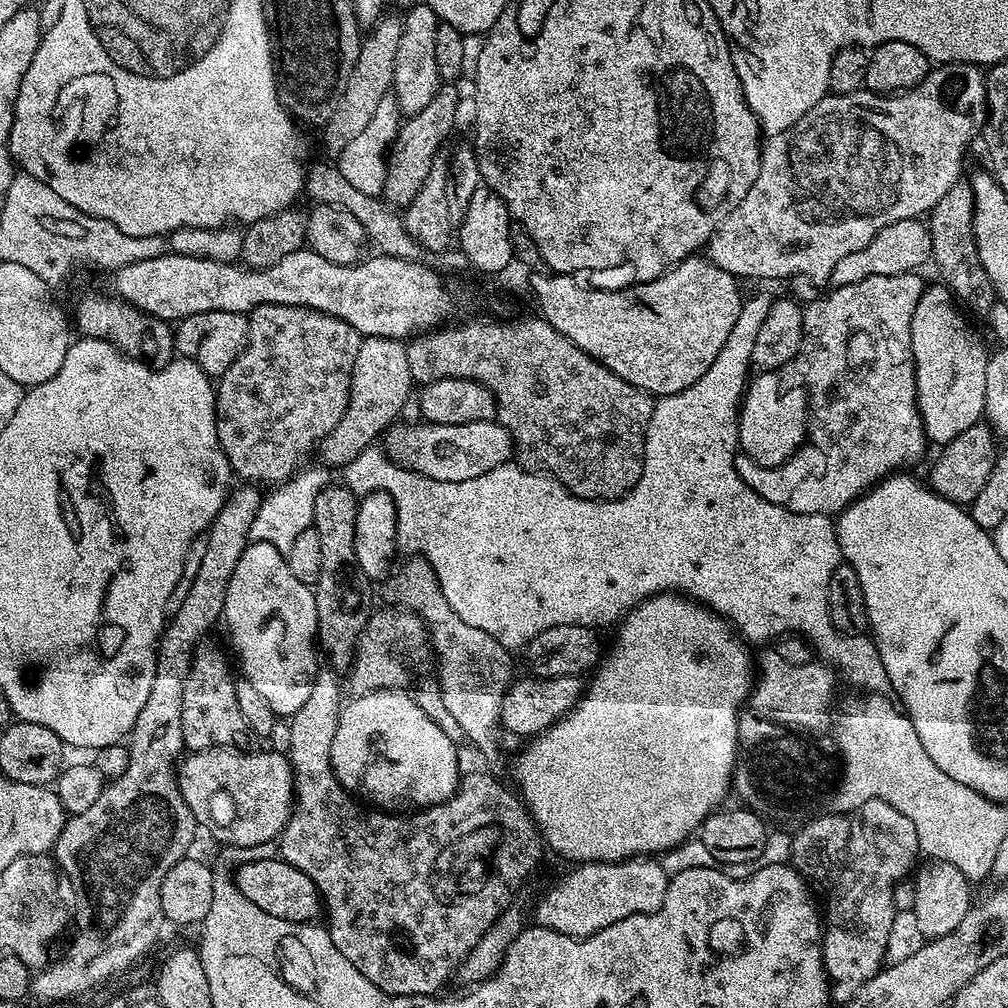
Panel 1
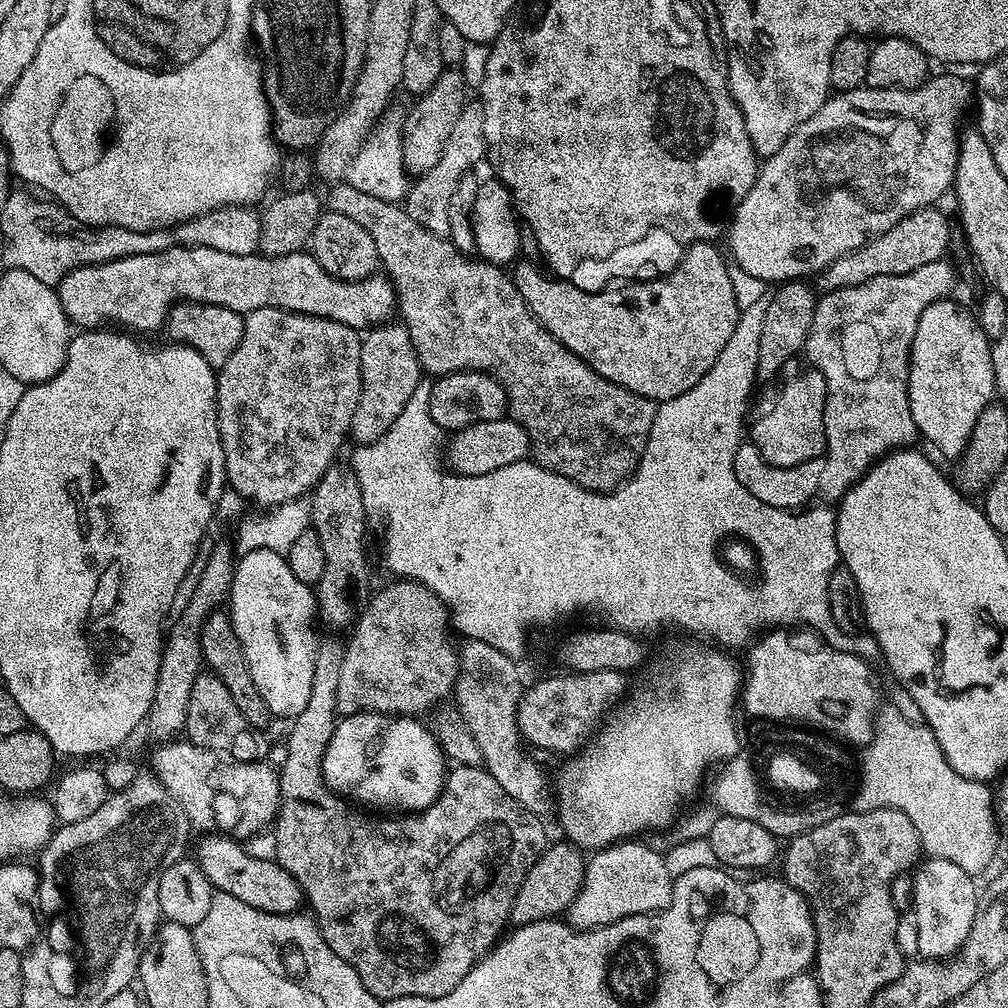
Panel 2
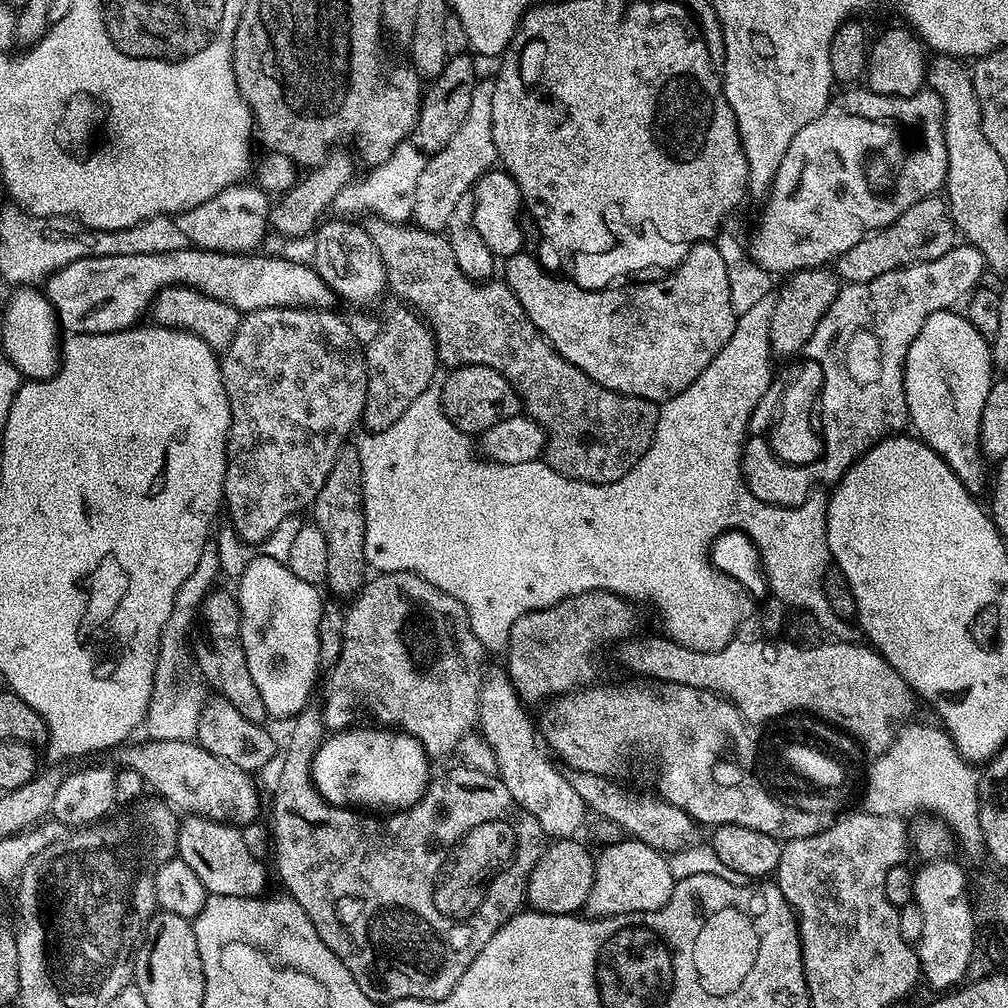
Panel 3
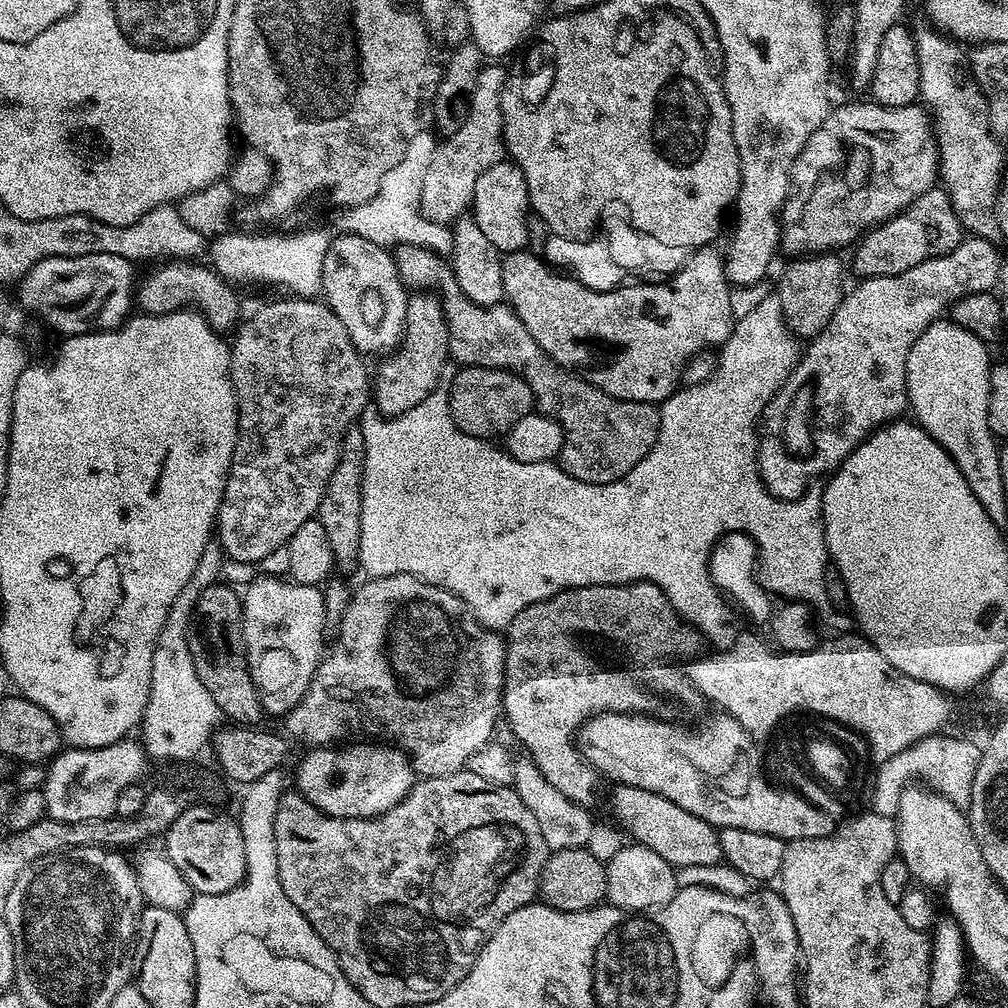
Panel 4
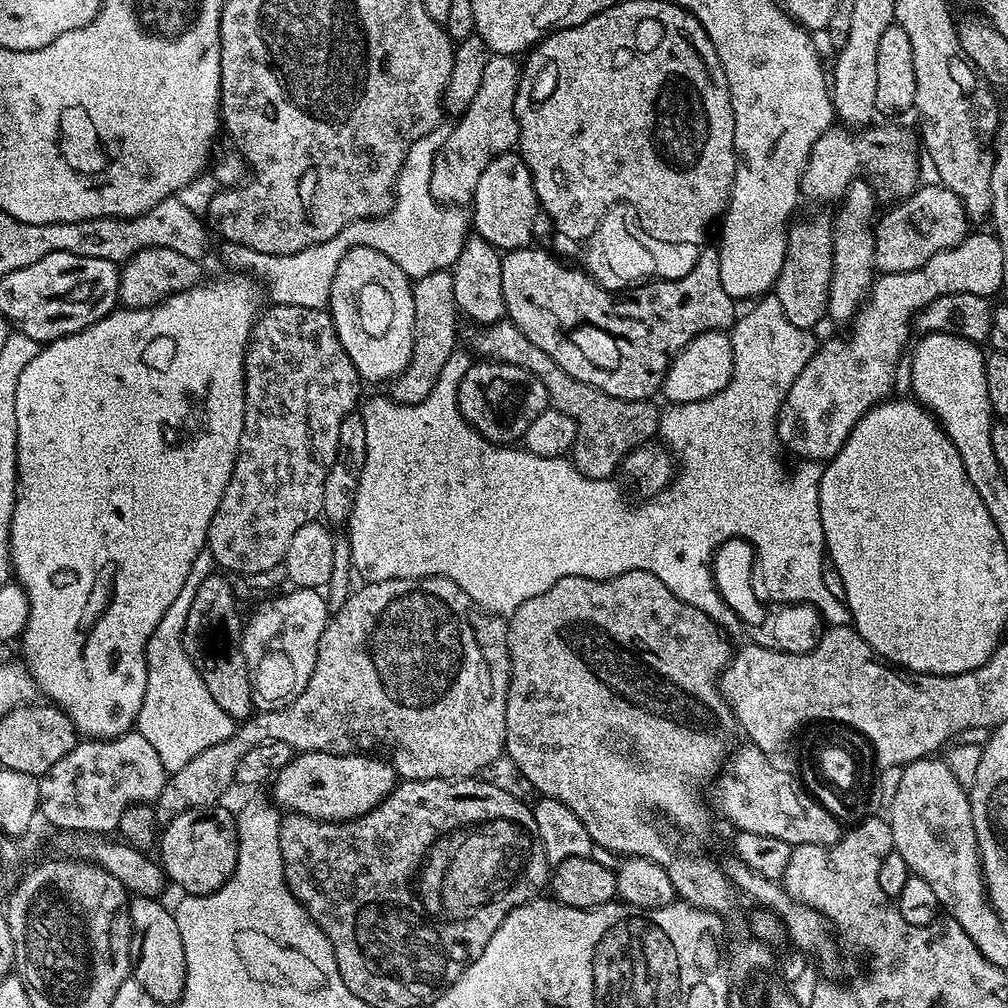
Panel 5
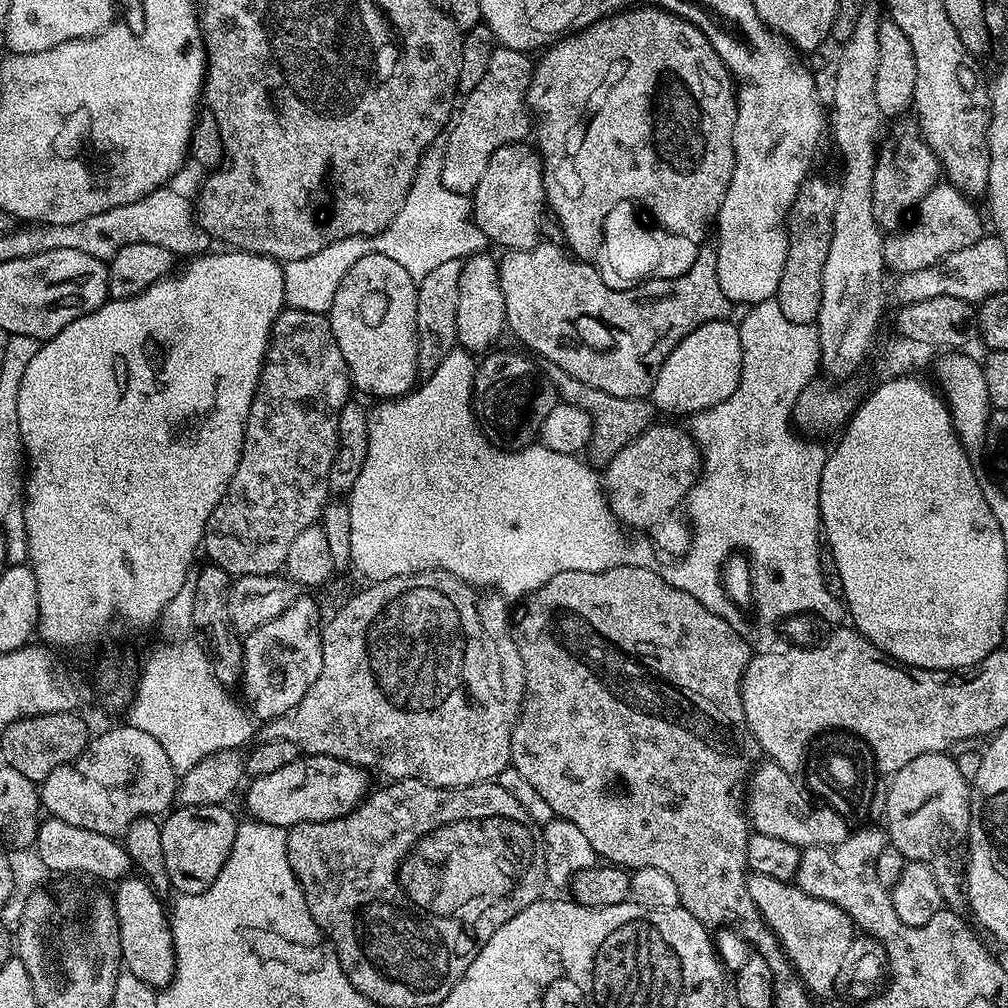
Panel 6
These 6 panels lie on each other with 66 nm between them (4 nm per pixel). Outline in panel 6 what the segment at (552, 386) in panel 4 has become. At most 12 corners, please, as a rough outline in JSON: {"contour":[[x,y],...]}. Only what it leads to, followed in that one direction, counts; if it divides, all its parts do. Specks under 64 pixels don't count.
{"contour":[[558,366],[544,374],[565,404],[586,410],[586,456],[611,462],[654,423],[648,398],[618,398]]}

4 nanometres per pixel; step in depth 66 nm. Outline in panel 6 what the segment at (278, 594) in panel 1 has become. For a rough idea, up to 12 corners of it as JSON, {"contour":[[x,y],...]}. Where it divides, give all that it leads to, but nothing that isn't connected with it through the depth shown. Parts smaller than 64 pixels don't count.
{"contour":[[296,598],[243,637],[242,689],[261,721],[322,670],[319,606]]}

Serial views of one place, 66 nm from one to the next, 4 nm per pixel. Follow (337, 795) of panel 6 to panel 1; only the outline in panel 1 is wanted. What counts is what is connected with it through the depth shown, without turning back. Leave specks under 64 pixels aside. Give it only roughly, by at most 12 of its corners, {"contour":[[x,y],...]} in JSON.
{"contour":[[411,691],[343,705],[344,791],[431,806],[457,795],[457,745]]}

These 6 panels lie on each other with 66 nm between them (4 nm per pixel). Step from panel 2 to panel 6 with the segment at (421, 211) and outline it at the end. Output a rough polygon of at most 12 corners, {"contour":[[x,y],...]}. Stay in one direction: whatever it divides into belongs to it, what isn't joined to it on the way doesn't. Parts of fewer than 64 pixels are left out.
{"contour":[[494,48],[442,148],[442,182],[471,197],[490,154],[529,139],[534,60]]}

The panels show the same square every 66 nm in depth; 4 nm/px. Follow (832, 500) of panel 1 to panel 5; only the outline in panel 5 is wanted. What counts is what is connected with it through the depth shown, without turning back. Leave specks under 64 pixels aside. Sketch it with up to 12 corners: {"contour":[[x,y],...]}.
{"contour":[[973,231],[909,272],[885,272],[849,340],[819,345],[776,434],[827,462],[893,395],[916,313],[995,297],[1002,246]]}

